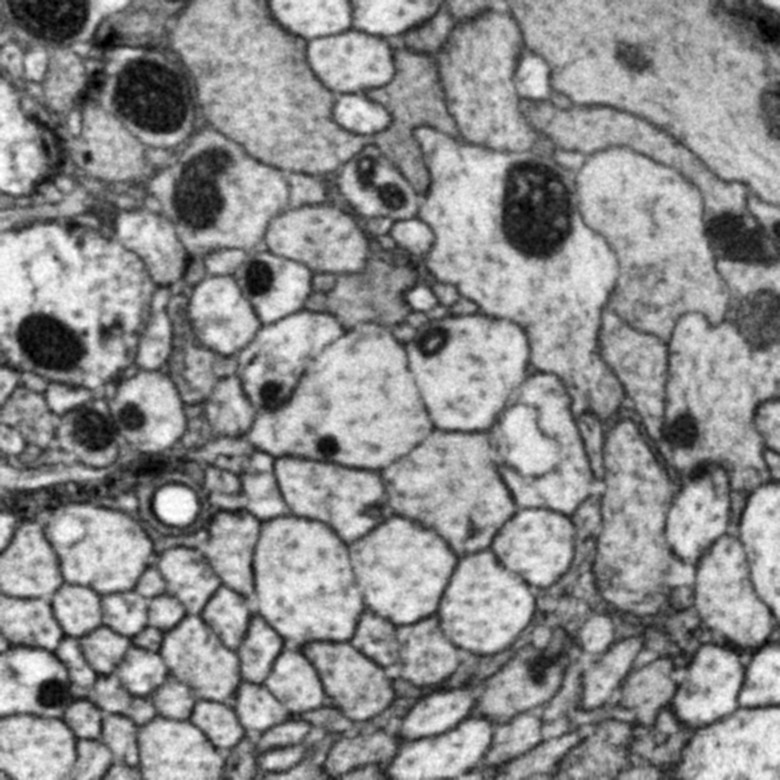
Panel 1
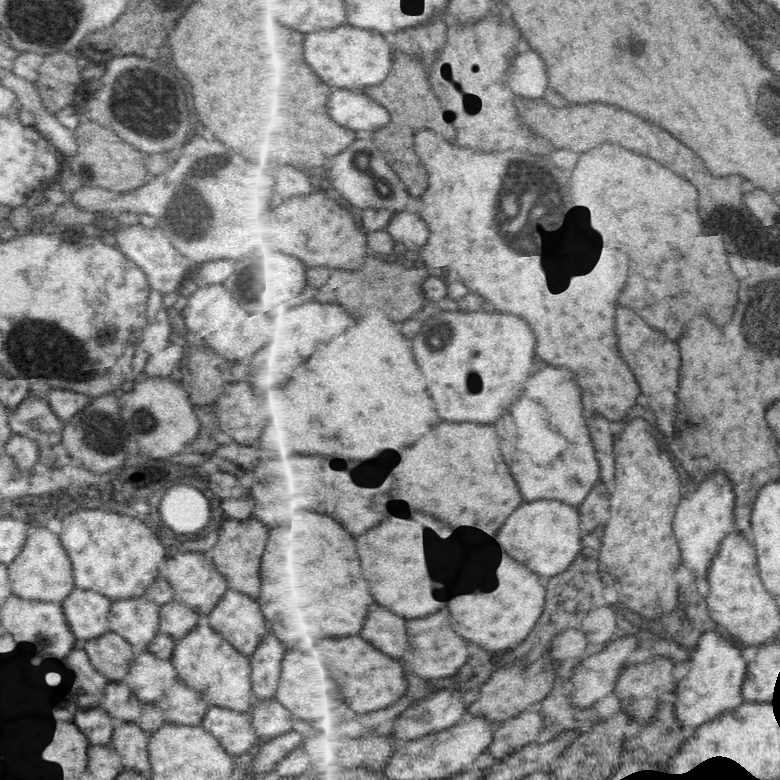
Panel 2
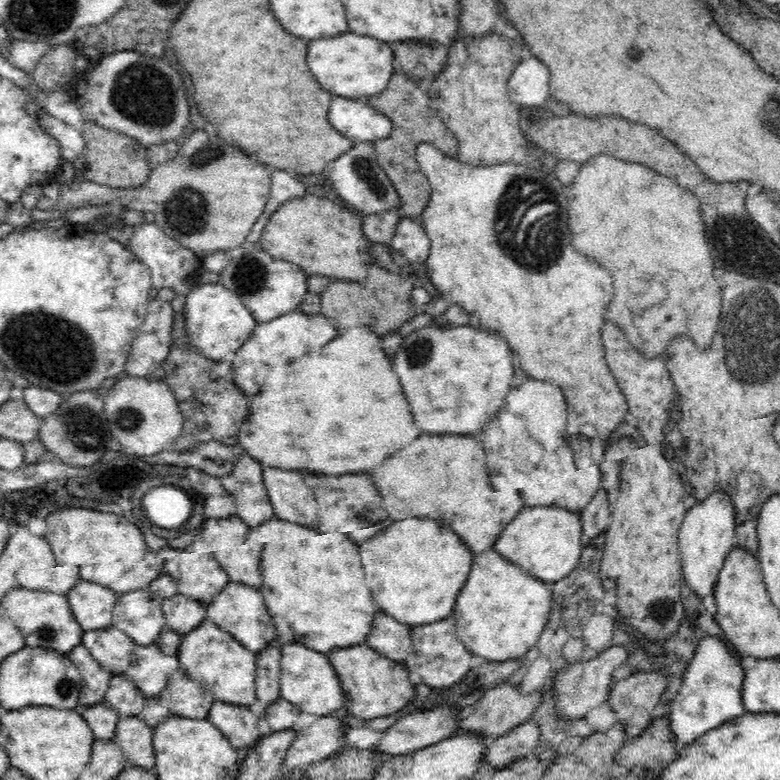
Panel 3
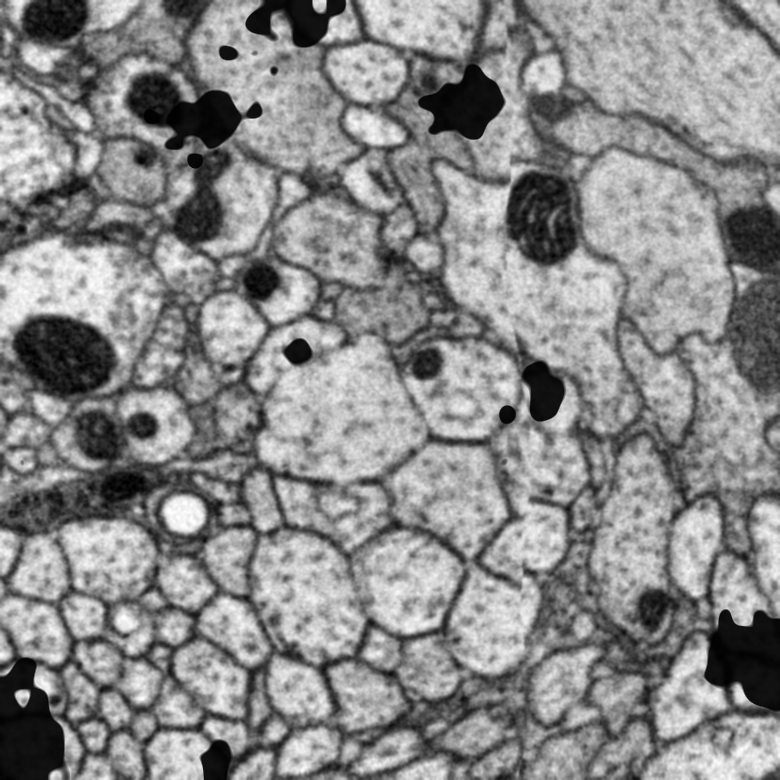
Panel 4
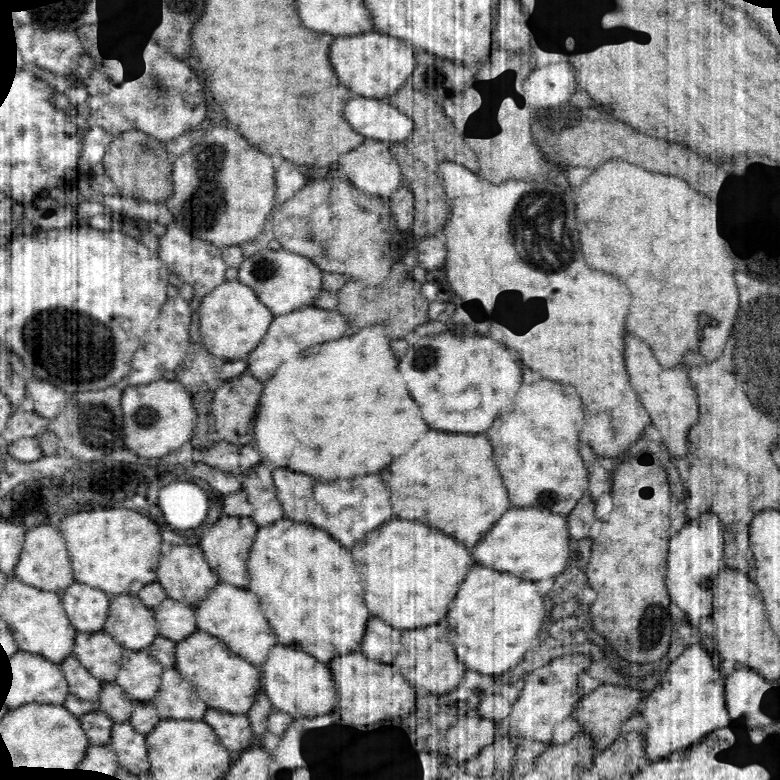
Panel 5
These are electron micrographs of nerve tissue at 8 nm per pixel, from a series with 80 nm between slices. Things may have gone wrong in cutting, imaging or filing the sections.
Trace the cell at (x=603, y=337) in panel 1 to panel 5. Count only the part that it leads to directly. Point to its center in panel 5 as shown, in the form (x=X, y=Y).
(x=668, y=395)

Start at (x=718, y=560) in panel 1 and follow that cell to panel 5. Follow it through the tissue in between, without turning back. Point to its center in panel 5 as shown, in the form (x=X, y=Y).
(x=743, y=634)

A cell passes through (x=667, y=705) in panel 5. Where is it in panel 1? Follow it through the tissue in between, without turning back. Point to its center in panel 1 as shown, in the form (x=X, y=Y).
(x=711, y=692)

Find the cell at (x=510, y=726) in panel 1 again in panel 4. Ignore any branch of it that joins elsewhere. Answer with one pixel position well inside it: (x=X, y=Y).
(x=498, y=765)

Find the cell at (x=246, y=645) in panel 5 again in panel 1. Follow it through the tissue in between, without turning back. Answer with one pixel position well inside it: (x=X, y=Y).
(x=228, y=615)

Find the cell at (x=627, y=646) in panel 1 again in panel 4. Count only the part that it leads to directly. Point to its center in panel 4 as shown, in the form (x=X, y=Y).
(x=564, y=679)

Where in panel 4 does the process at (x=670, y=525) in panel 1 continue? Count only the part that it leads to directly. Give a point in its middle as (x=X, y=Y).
(x=696, y=537)

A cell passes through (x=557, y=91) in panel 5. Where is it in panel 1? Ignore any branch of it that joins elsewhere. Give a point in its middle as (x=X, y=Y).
(x=532, y=77)

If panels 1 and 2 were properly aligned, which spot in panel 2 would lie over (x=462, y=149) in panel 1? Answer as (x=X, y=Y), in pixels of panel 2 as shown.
(x=454, y=144)

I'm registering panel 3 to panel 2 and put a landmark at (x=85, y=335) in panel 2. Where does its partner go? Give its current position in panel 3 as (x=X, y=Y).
(x=82, y=328)

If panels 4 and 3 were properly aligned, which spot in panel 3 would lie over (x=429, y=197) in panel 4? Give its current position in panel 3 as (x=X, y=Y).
(x=418, y=190)

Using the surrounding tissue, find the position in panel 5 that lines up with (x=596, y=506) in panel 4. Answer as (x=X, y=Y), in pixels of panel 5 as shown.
(x=596, y=515)

